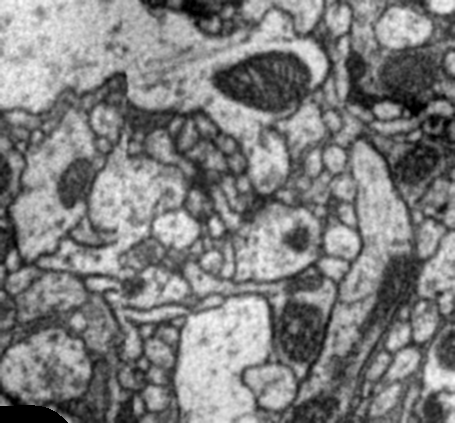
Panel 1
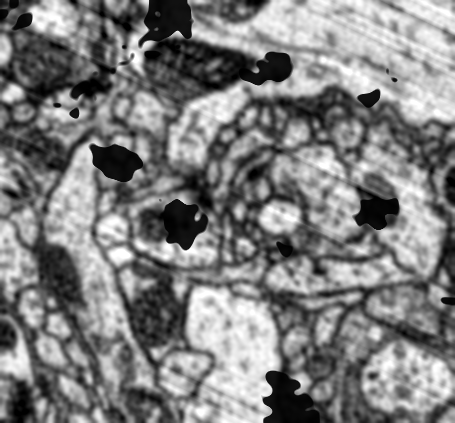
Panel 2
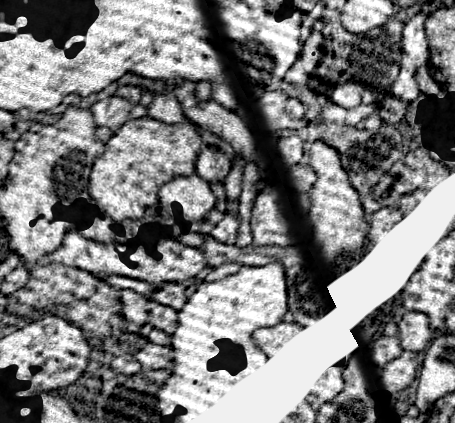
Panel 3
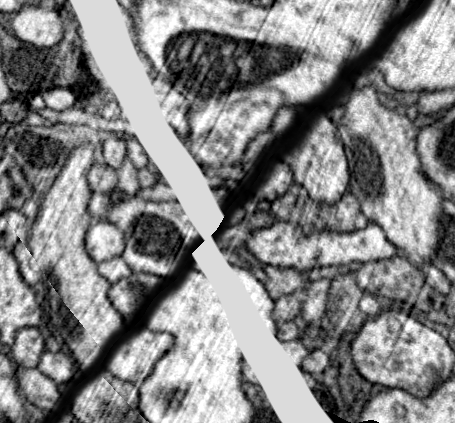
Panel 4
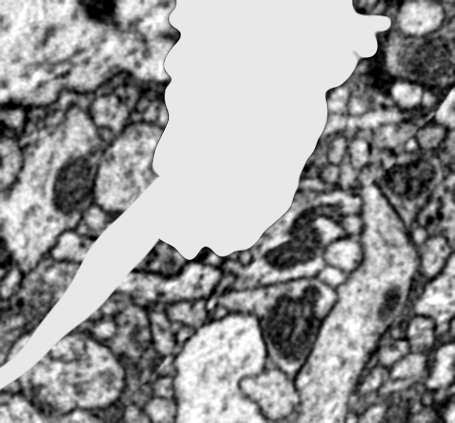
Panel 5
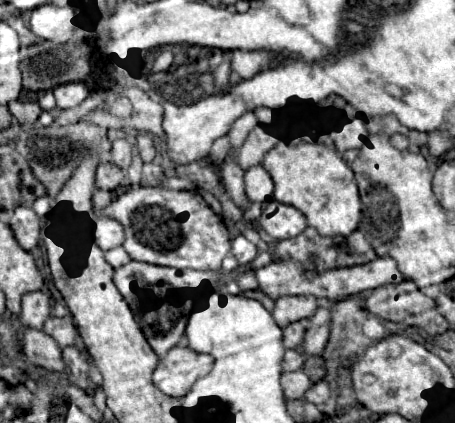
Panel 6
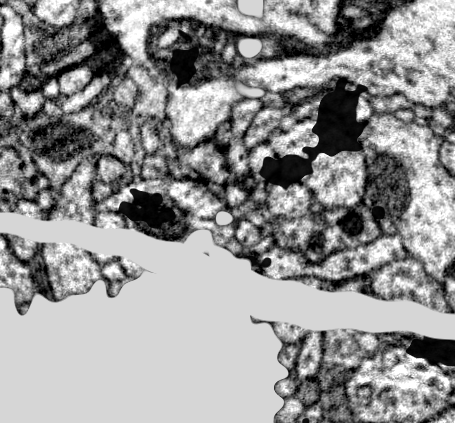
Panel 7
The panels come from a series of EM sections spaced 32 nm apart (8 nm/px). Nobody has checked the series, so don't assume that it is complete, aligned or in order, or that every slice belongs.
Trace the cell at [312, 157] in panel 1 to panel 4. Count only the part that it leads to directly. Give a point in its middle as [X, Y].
[136, 150]

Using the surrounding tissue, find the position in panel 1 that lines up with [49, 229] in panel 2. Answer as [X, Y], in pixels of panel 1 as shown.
[406, 242]

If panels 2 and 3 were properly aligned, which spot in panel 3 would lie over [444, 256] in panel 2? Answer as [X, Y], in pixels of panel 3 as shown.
[10, 233]

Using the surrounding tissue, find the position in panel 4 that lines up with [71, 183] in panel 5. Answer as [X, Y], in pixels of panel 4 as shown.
[368, 169]

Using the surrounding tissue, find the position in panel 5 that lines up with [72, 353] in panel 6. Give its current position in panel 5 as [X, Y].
[378, 374]

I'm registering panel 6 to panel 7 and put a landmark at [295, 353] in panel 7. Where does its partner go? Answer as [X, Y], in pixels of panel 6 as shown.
[301, 330]

